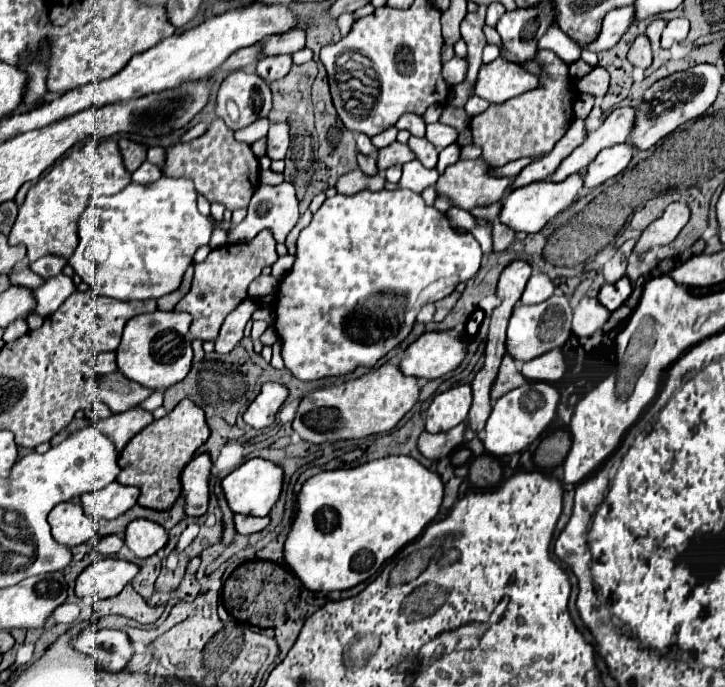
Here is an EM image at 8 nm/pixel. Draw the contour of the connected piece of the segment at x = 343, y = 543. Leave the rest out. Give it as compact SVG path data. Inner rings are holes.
M406 455L376 459L352 469L324 471L310 477L296 497L296 517L284 541L284 563L308 591L346 591L378 575L384 561L414 541L434 521L442 505L442 479Z

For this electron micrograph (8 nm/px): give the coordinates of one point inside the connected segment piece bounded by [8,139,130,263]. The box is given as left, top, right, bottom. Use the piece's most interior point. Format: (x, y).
(46, 223)

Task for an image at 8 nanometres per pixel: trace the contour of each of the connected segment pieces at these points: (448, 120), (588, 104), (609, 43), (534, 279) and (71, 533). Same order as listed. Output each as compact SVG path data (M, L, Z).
M446 105L442 115L440 115L440 123L446 123L450 127L454 127L456 131L464 131L468 127L468 121L470 117L466 115L464 107L452 107L452 105Z
M580 95L574 103L574 111L576 111L576 119L586 119L588 113L594 107L594 97L592 95Z
M634 5L612 9L604 17L604 25L602 25L600 37L588 49L594 51L594 53L598 53L598 51L604 51L604 49L614 47L620 41L620 37L630 29L632 23L634 23Z
M536 273L536 275L530 277L530 281L528 281L528 285L526 285L526 289L524 289L522 297L520 297L520 303L524 303L524 305L542 303L548 297L552 297L554 289L556 287L554 287L550 277L546 277L544 273Z
M72 501L56 505L48 515L48 523L54 541L66 547L88 543L98 533L96 521L84 517L84 509L80 509L80 503Z

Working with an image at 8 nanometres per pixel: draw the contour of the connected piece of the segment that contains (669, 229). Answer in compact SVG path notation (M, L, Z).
M684 201L670 203L664 215L644 229L642 237L636 243L634 253L638 253L640 249L652 249L672 243L676 235L682 231L682 227L688 223L688 219L690 219L690 207Z

